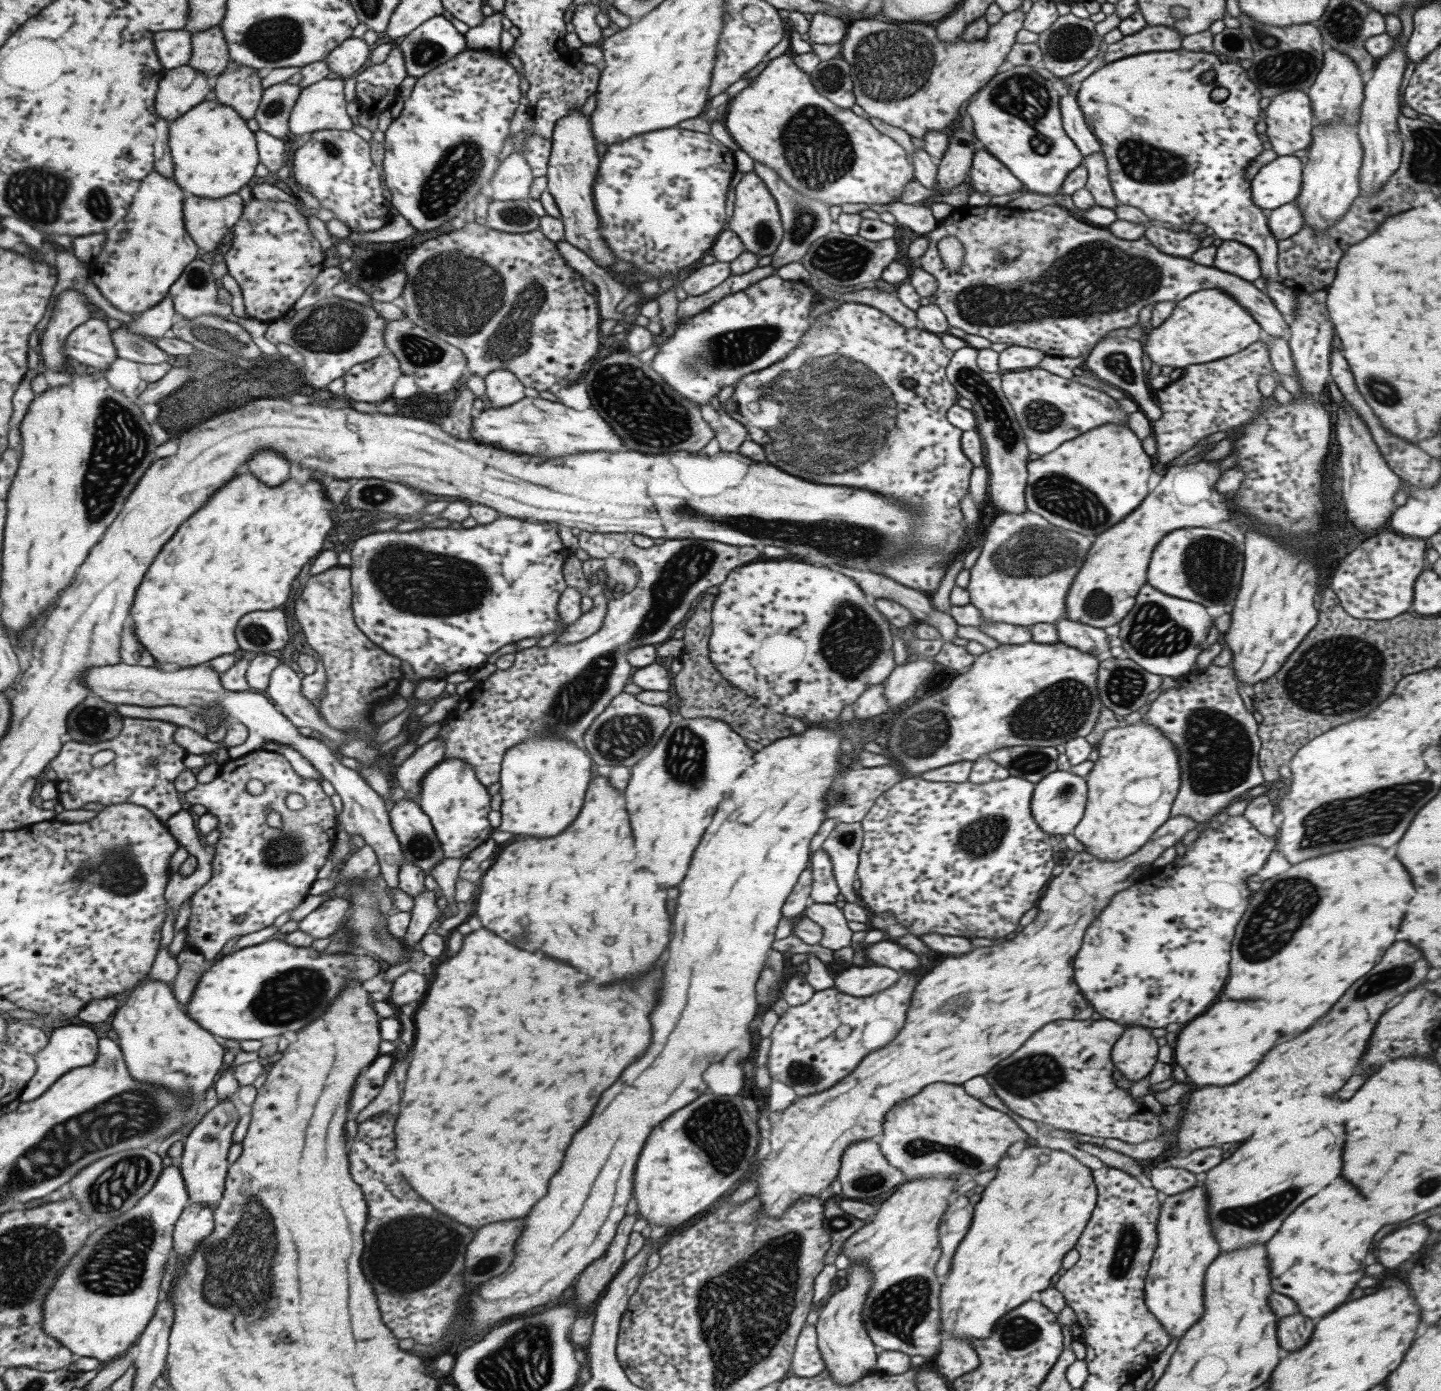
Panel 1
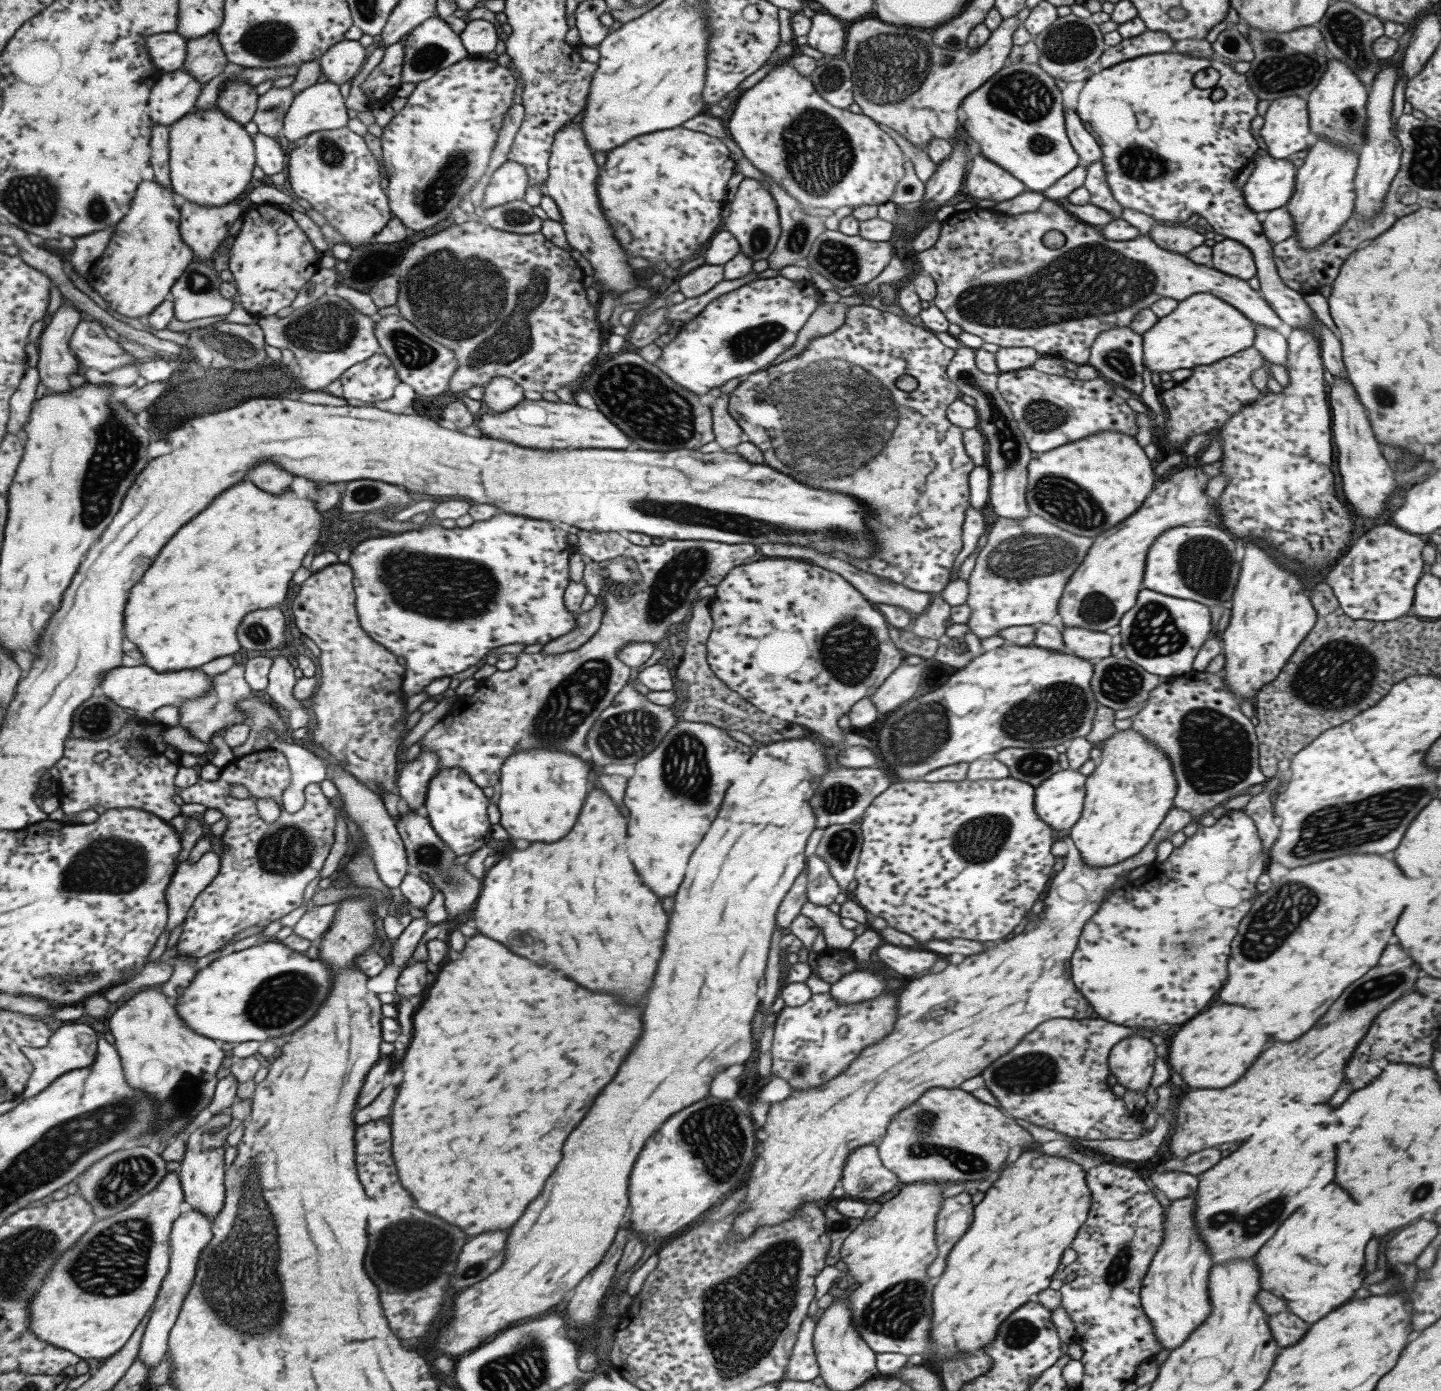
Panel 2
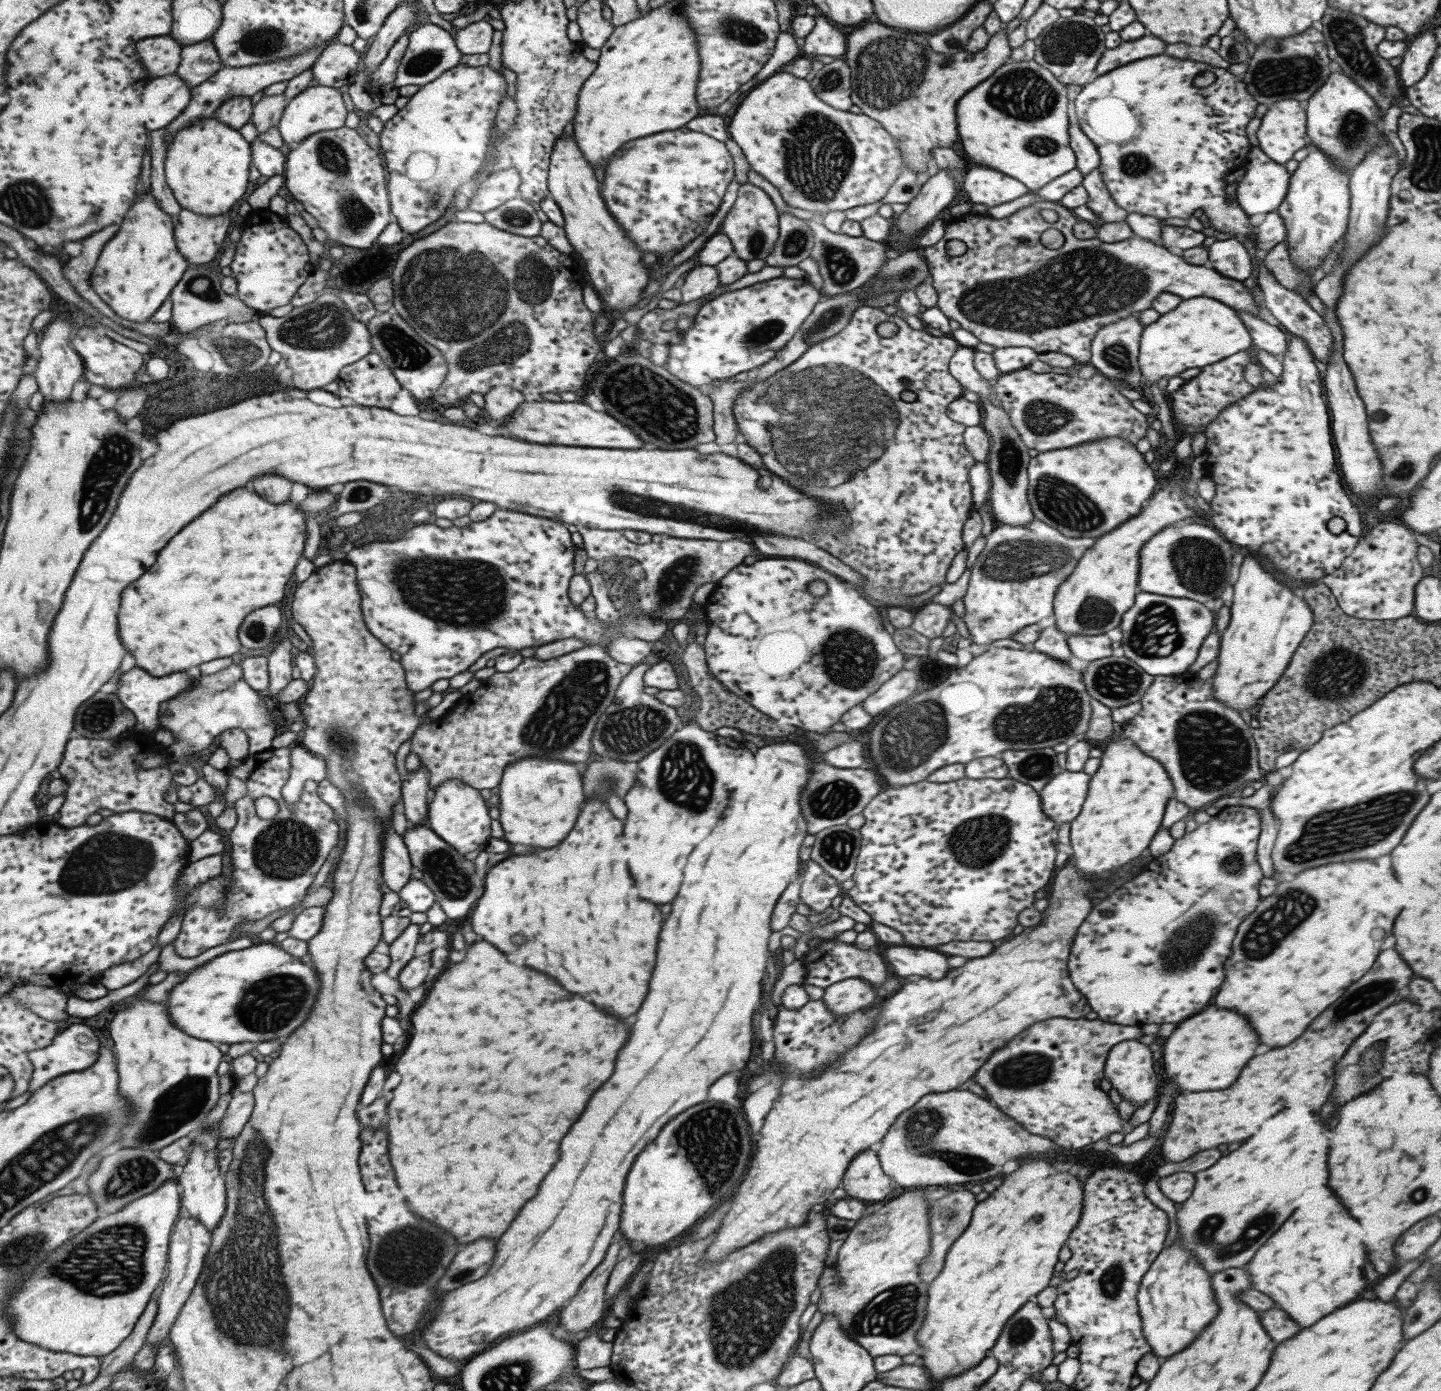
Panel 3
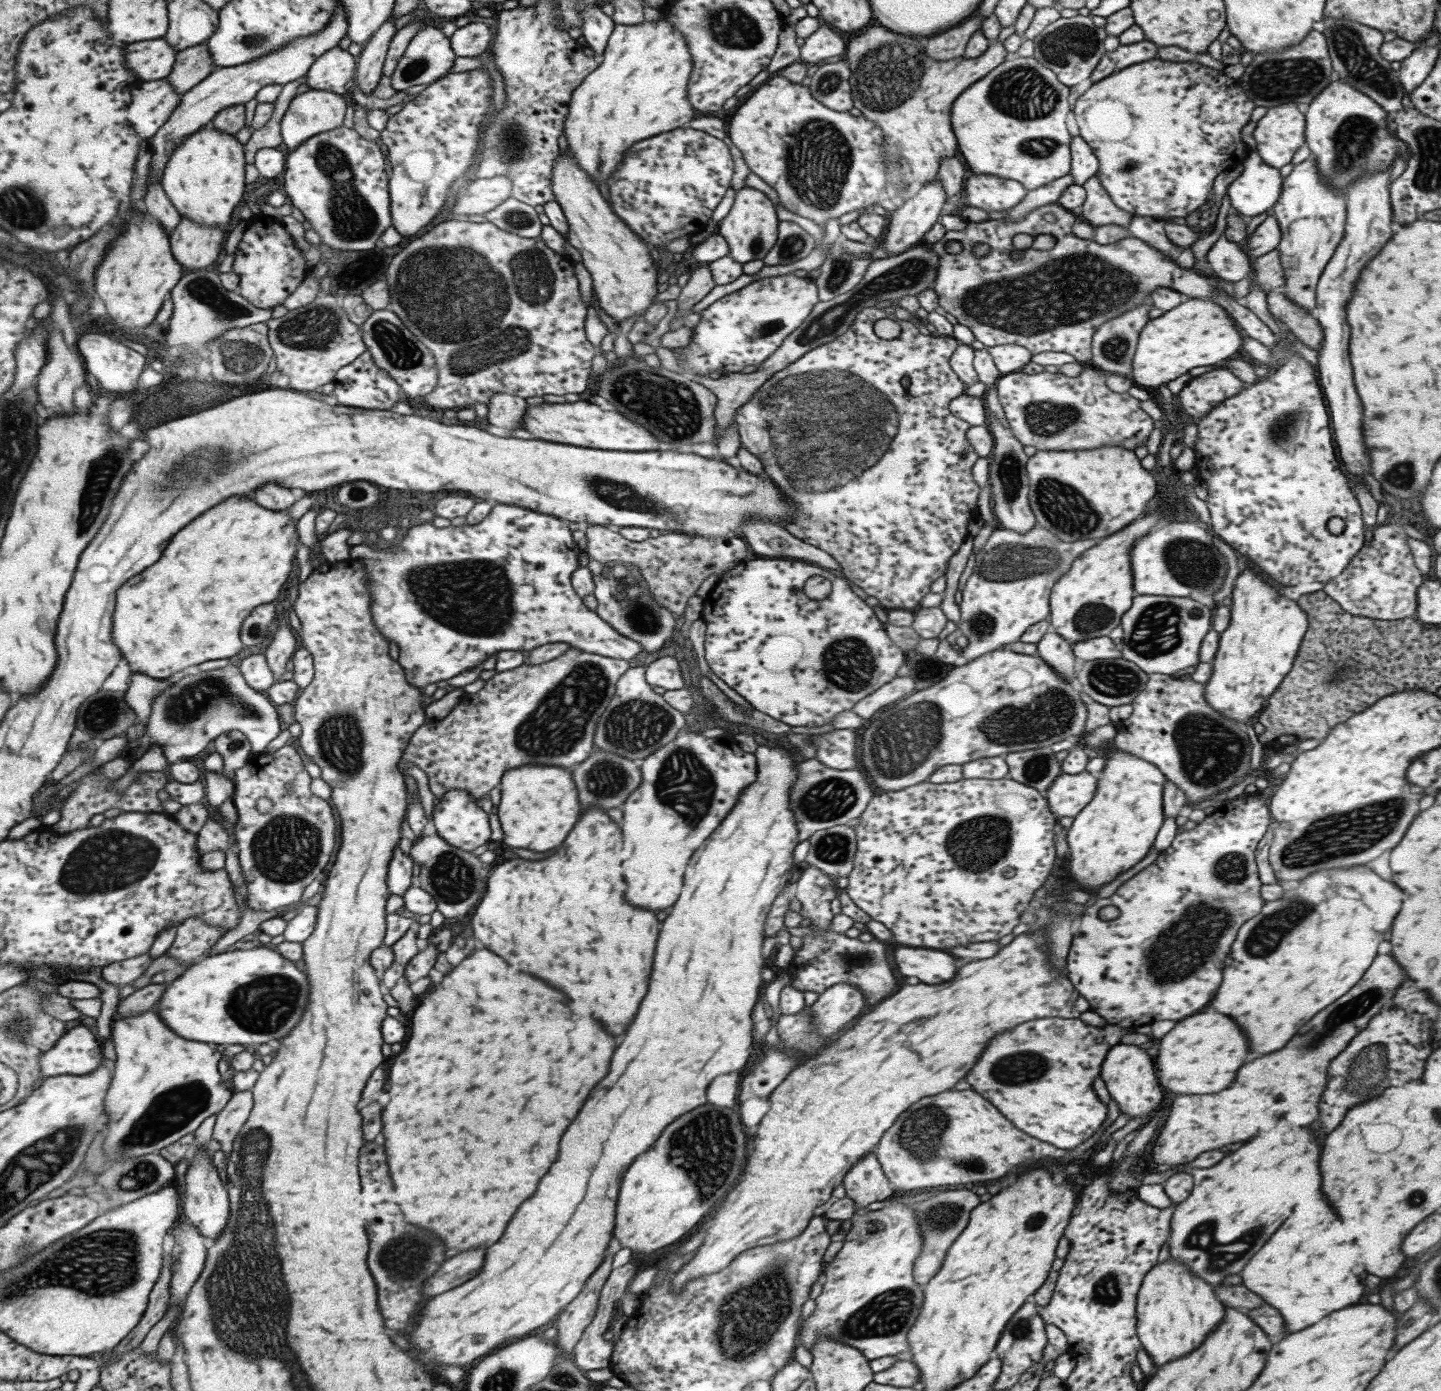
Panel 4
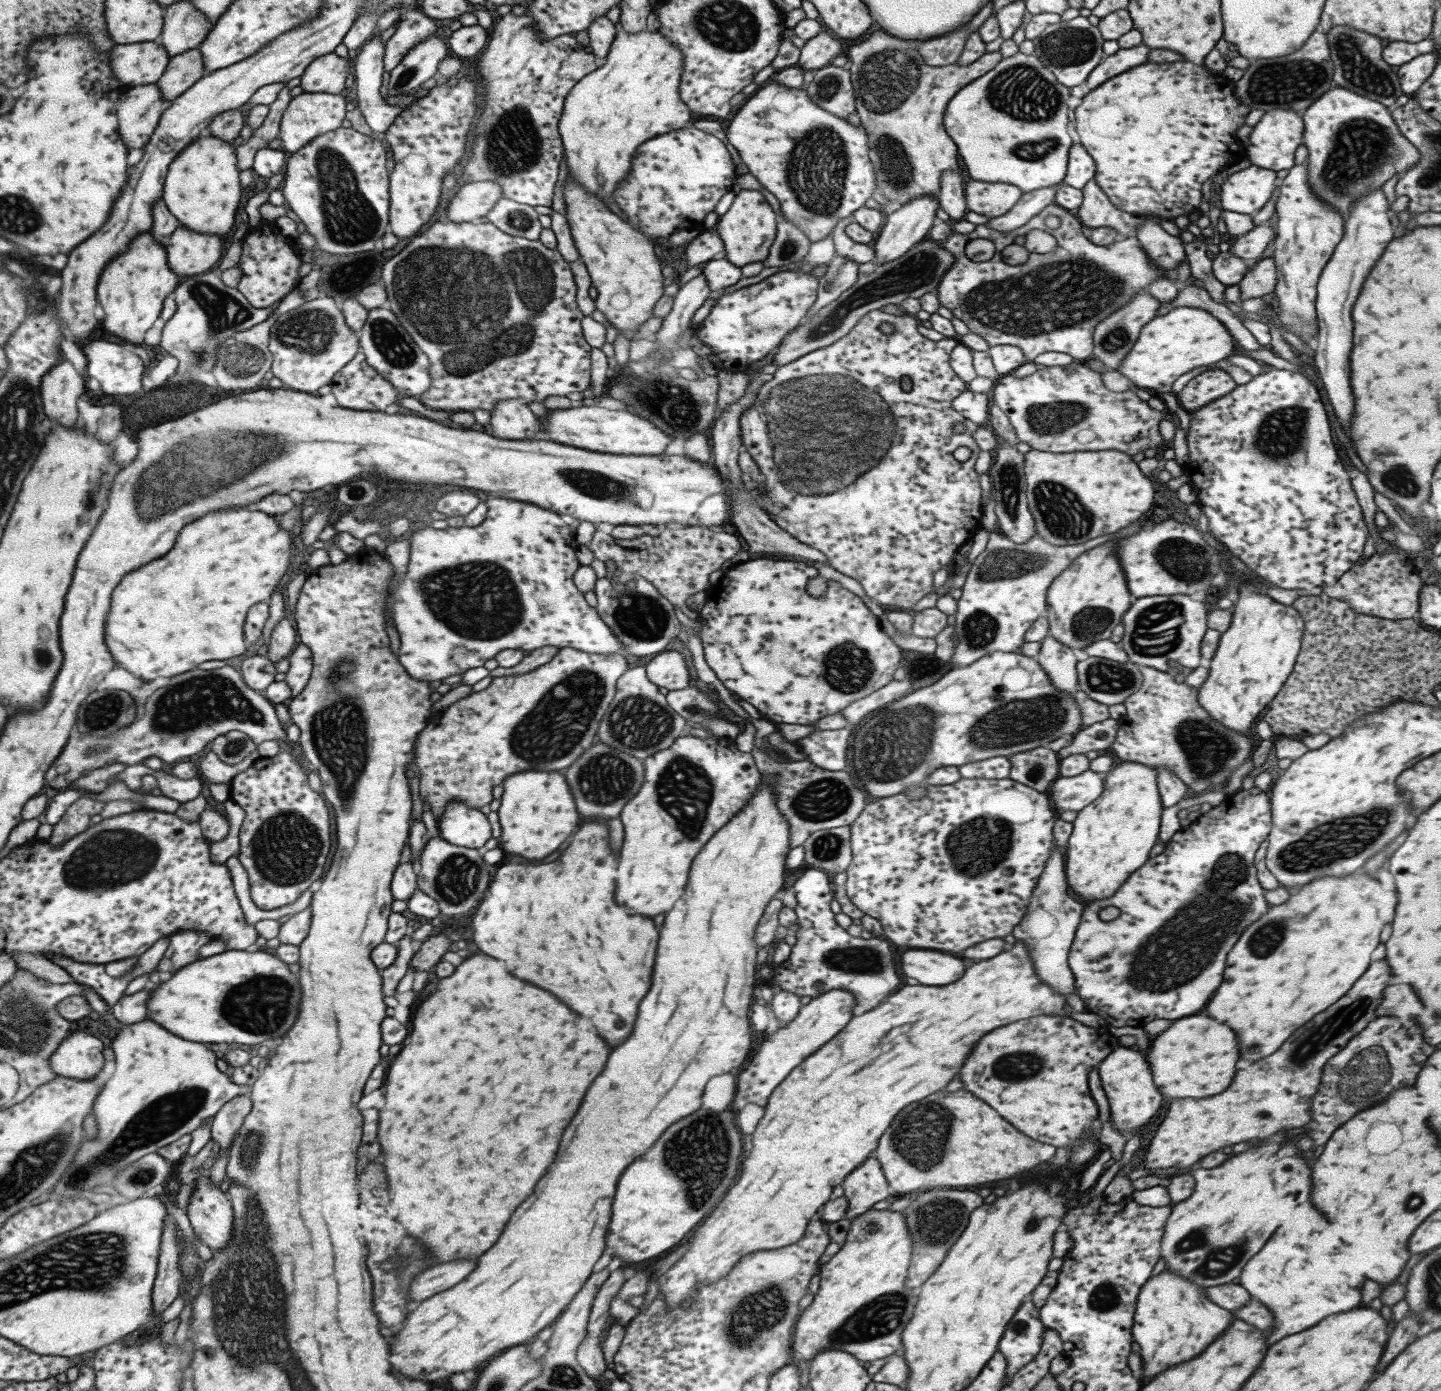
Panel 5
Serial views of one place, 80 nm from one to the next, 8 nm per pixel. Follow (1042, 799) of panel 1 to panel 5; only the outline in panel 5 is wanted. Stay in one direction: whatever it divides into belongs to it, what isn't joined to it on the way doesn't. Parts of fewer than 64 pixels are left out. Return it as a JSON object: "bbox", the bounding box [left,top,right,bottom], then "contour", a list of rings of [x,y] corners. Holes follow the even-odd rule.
{"bbox":[1047,770,1104,812],"contour":[[[1084,770],[1072,777],[1057,777],[1047,791],[1057,810],[1077,812],[1093,802],[1104,787],[1103,774]]]}

